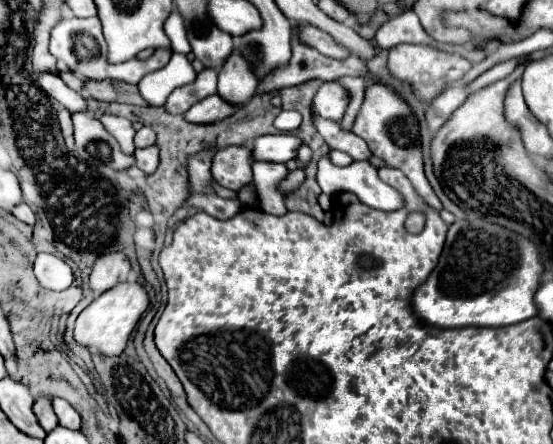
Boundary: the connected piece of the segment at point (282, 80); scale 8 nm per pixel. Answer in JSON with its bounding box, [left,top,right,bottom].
[257,23,369,95]

